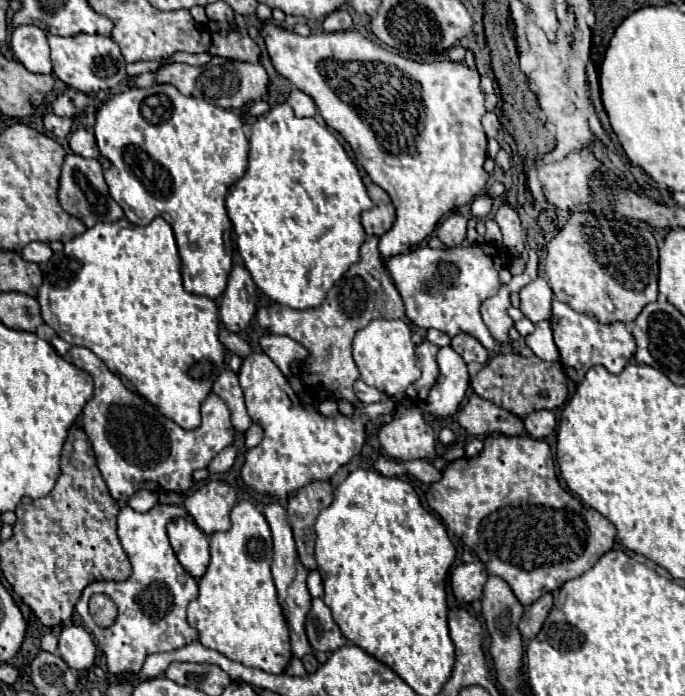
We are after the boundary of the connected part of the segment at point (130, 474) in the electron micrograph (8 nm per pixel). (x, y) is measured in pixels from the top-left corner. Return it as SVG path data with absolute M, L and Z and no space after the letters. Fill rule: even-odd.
M72 346L64 358L80 370L86 370L94 380L94 398L84 406L82 424L92 442L110 496L118 504L126 504L126 500L142 486L154 492L190 490L194 486L192 472L206 468L220 450L234 444L236 432L230 422L230 410L216 394L210 394L200 406L210 408L210 412L202 412L202 424L196 430L184 430L162 416L154 406L150 408L142 396L130 392L88 348Z

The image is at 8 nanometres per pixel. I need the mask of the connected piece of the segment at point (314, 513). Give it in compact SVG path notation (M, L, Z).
M312 482L312 484L304 486L302 490L298 490L288 500L288 506L286 506L288 522L290 522L290 528L294 534L300 562L304 564L306 570L316 568L314 522L316 522L320 510L332 502L332 494L334 494L334 490L332 490L330 482Z

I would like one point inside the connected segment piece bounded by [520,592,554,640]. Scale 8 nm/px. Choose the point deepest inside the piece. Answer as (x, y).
(534, 615)

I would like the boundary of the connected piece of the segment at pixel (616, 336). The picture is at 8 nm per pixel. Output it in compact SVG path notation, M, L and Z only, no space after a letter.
M552 300L552 316L550 316L550 324L554 330L554 340L556 346L560 350L560 362L566 370L566 374L574 380L580 382L584 378L584 374L592 368L592 366L604 366L608 372L612 374L620 374L622 368L630 362L630 358L636 352L636 342L630 334L630 330L626 328L626 324L622 322L614 322L614 324L598 324L592 318L588 318L586 314L574 312L570 306L566 306L560 300Z

